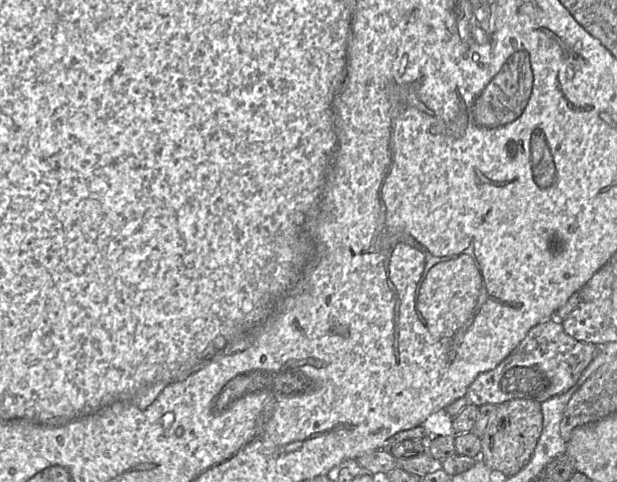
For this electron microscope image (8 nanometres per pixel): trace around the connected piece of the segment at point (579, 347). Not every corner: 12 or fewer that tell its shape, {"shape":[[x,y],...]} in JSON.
{"shape":[[562,322],[532,327],[465,397],[540,404],[570,389],[599,346]]}

